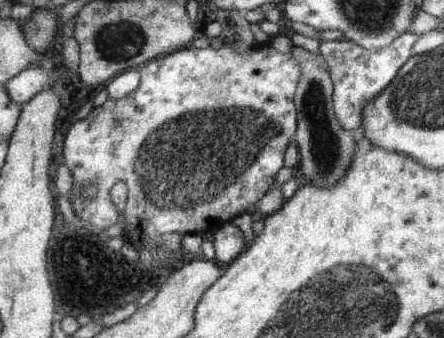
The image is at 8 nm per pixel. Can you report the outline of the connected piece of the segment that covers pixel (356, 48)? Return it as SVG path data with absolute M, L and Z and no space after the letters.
M412 32L404 33L390 45L380 49L367 49L344 39L324 41L319 44L320 58L326 62L333 82L333 108L343 128L353 131L361 127L363 109L371 99L378 97L395 81L404 63L413 55L419 36Z

